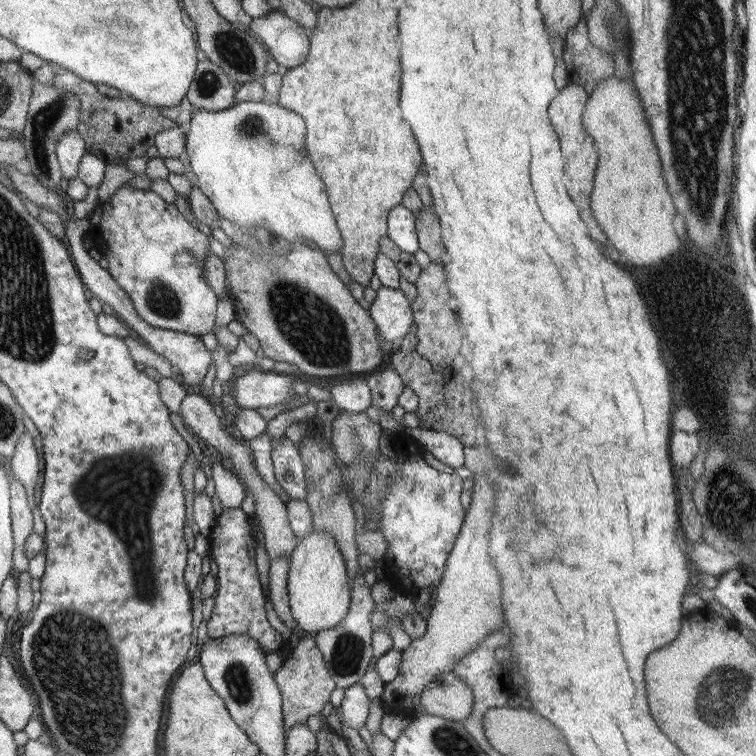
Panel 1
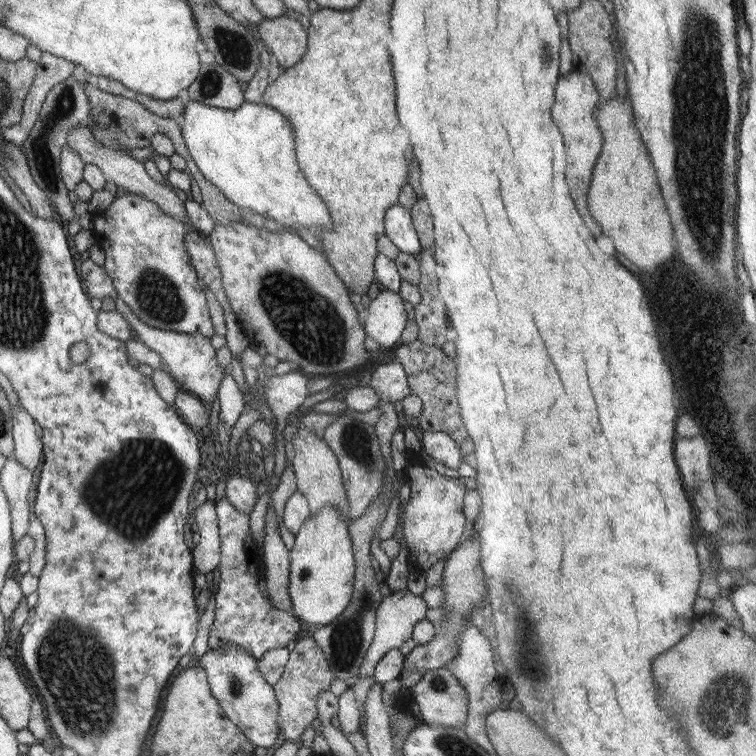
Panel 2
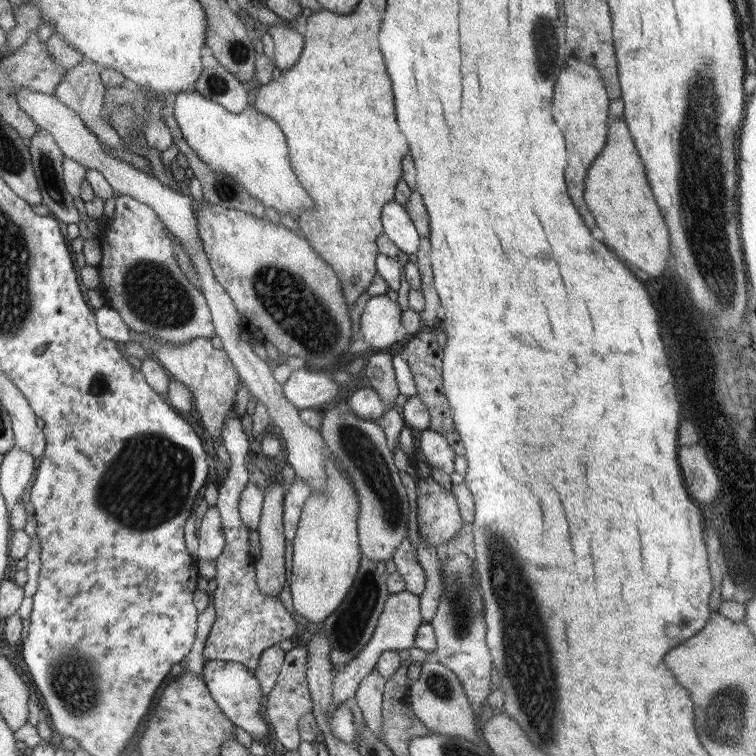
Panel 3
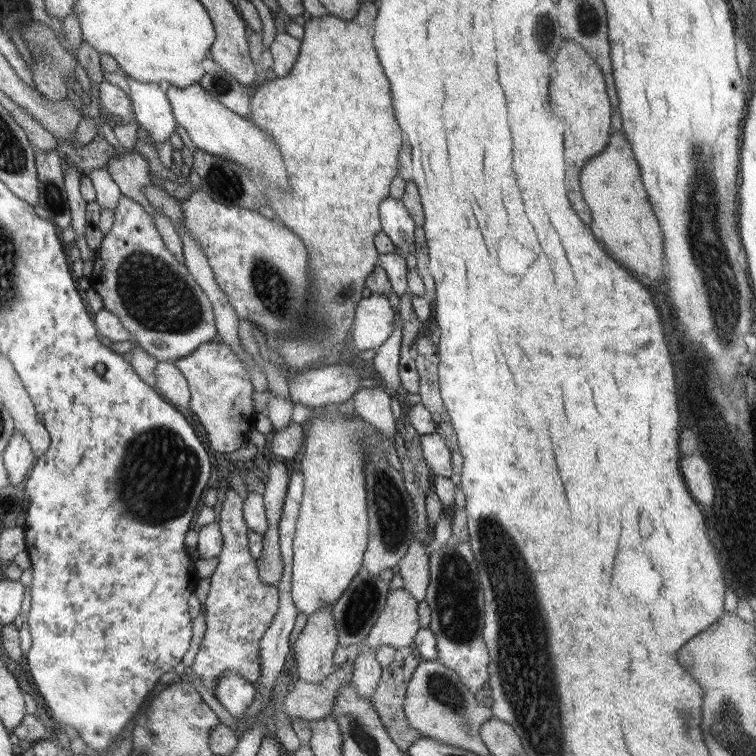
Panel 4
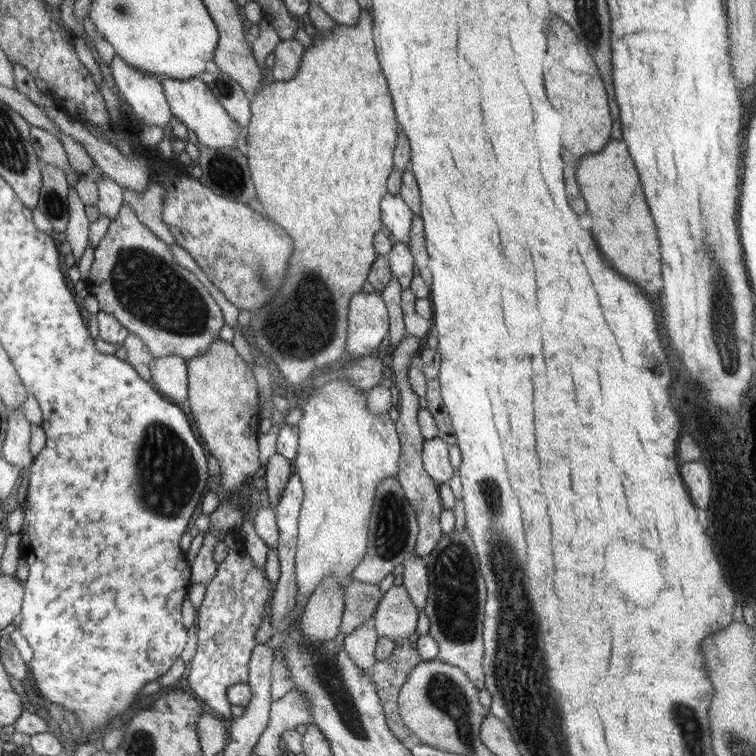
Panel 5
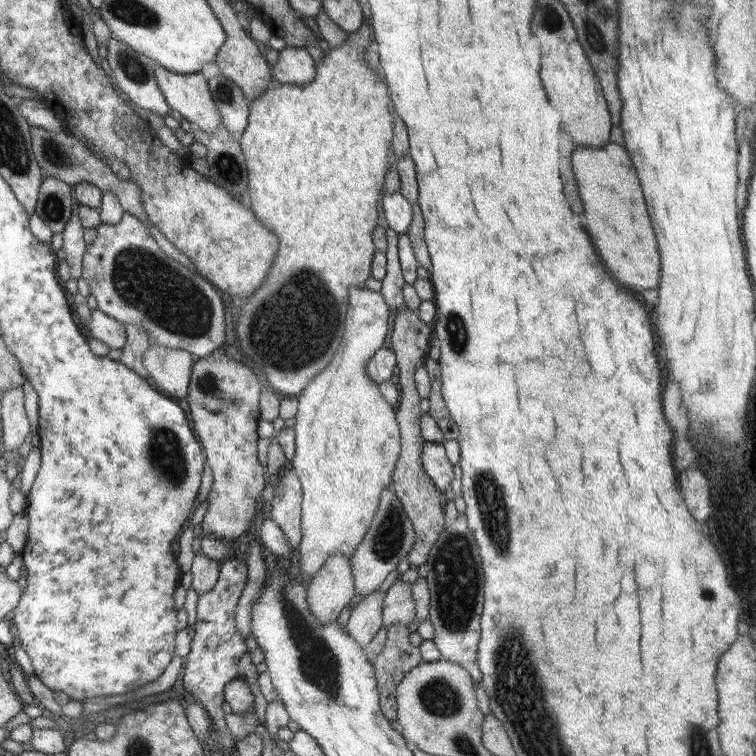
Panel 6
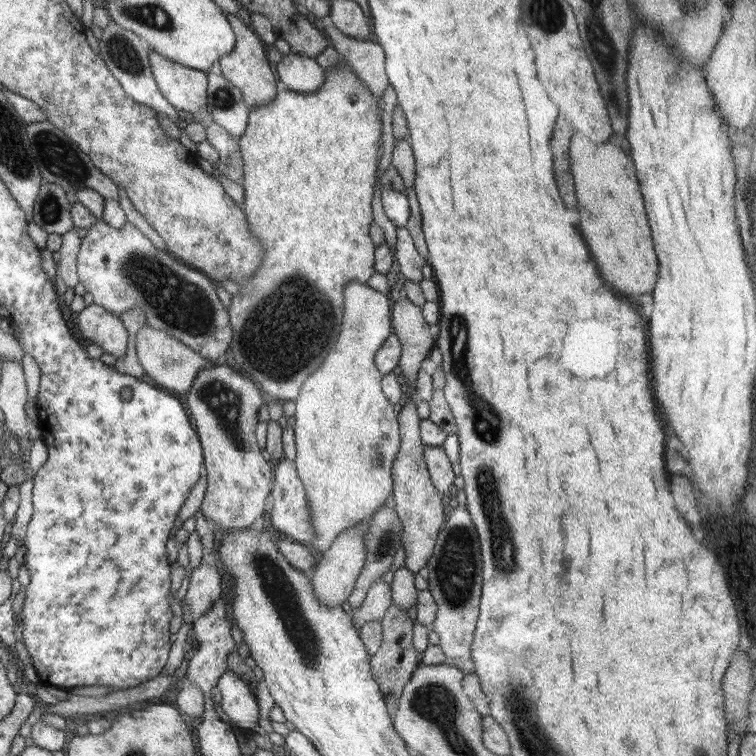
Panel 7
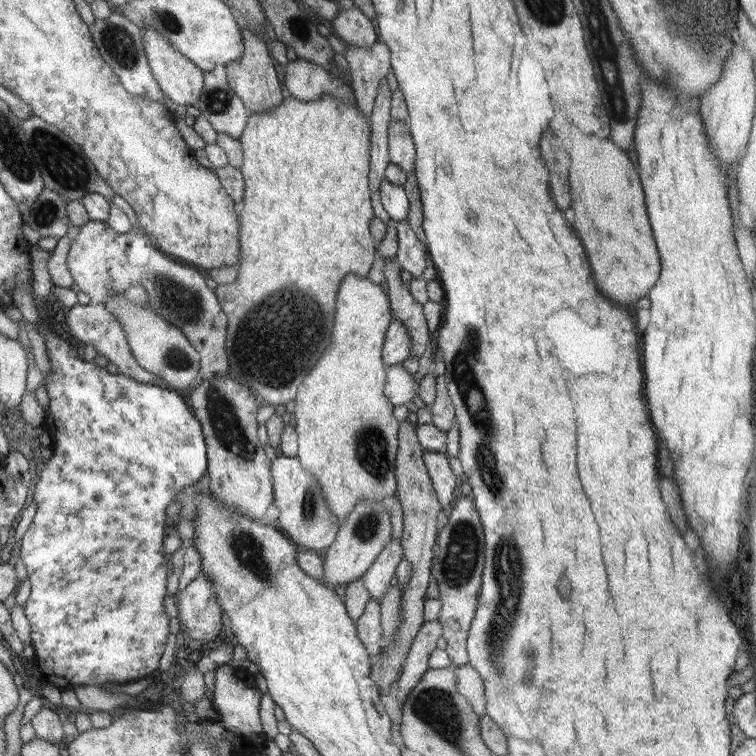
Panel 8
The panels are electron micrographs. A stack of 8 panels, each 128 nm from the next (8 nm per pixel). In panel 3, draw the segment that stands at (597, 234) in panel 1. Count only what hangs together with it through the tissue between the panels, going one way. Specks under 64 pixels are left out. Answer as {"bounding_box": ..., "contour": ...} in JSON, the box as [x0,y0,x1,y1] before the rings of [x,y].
{"bounding_box":[551,56,609,232],"contour":[[[567,56],[553,85],[551,114],[565,141],[568,163],[564,170],[564,180],[566,181],[567,194],[573,200],[573,206],[577,208],[579,216],[585,220],[585,226],[591,228],[591,232],[595,232],[595,222],[593,222],[593,218],[583,202],[583,184],[587,168],[601,152],[606,141],[606,128],[609,123],[607,105],[609,102],[604,84],[595,67],[579,60],[579,58]]]}

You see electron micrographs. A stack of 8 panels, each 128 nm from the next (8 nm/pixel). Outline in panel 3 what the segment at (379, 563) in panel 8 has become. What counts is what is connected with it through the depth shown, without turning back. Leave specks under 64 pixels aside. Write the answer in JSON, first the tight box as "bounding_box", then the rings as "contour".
{"bounding_box":[353,670,384,741],"contour":[[[373,670],[369,676],[361,680],[361,683],[355,690],[353,700],[355,700],[364,719],[364,724],[371,734],[382,741],[382,716],[381,705],[384,678],[378,675],[378,672]]]}

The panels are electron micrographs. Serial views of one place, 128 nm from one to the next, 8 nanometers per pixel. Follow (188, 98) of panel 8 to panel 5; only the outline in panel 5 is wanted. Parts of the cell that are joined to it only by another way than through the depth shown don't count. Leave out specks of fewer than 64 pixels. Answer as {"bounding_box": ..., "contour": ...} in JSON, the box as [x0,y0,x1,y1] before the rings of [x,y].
{"bounding_box":[162,77,240,150],"contour":[[[199,77],[187,80],[175,80],[174,78],[163,79],[162,86],[170,113],[186,126],[196,136],[198,145],[219,150],[221,148],[236,148],[239,138],[240,126],[225,112],[225,109],[217,102],[217,98],[204,85]]]}

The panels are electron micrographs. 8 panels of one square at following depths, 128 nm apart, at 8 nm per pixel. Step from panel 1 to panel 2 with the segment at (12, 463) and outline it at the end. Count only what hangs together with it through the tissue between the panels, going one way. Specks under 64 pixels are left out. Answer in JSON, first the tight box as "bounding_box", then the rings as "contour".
{"bounding_box":[9,405,41,473],"contour":[[[9,405],[12,415],[12,424],[10,426],[12,432],[12,440],[14,450],[11,456],[23,466],[23,469],[33,473],[39,458],[41,458],[41,442],[37,434],[35,434],[34,421],[27,415],[27,412],[19,408]]]}

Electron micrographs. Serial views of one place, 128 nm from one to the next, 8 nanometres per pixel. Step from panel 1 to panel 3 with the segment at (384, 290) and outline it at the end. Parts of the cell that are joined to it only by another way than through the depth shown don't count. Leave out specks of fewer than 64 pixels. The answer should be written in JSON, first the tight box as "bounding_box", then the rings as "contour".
{"bounding_box":[360,295,401,348],"contour":[[[379,295],[368,299],[360,314],[360,329],[364,342],[372,348],[389,348],[391,344],[395,344],[401,335],[401,313],[398,304],[393,303],[387,295]]]}

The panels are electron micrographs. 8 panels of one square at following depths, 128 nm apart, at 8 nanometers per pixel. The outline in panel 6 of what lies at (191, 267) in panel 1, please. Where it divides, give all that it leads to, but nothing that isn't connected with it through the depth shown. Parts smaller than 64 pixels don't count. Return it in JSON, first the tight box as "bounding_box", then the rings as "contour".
{"bounding_box":[80,212,226,359],"contour":[[[128,212],[122,214],[119,222],[116,222],[115,224],[100,223],[96,227],[96,230],[97,235],[95,240],[91,244],[86,245],[86,249],[84,250],[82,256],[82,273],[80,277],[84,278],[91,296],[95,298],[97,310],[100,310],[103,314],[109,316],[109,318],[120,322],[122,325],[132,324],[133,326],[142,328],[146,331],[147,340],[151,345],[185,350],[195,359],[206,357],[217,347],[220,347],[221,344],[224,344],[225,320],[223,319],[223,310],[226,306],[226,301],[224,301],[225,297],[221,296],[211,283],[207,282],[200,275],[195,275],[193,272],[189,271],[187,267],[183,267],[180,263],[173,261],[169,256],[166,256],[157,243],[155,243],[155,240],[151,237],[149,231],[141,224],[141,221]]]}

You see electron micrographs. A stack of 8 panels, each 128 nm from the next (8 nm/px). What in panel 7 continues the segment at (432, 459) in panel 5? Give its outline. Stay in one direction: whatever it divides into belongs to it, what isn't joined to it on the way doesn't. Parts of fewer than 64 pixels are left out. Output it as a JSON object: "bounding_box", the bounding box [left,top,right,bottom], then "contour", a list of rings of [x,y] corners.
{"bounding_box":[423,446,454,495],"contour":[[[427,446],[423,448],[424,463],[430,477],[432,486],[437,494],[447,495],[448,491],[454,487],[454,475],[452,466],[445,452],[441,447]]]}

